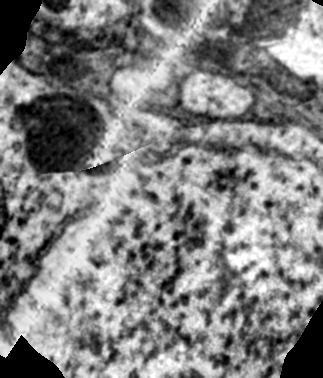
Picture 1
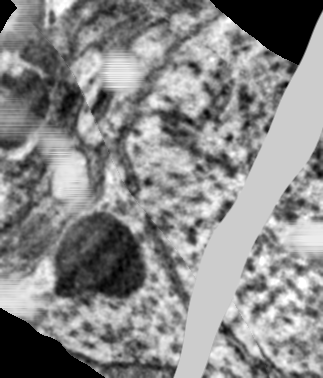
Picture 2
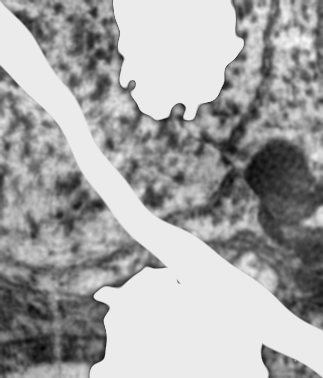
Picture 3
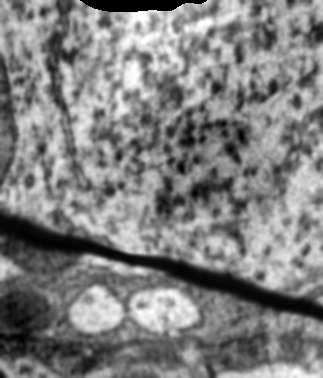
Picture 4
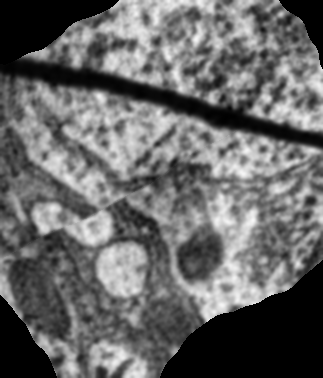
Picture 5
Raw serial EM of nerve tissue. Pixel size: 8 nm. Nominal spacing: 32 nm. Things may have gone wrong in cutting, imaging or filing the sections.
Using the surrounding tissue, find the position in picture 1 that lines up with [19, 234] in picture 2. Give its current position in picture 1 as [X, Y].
[65, 50]

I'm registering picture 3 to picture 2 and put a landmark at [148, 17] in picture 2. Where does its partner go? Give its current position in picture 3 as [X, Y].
[64, 301]

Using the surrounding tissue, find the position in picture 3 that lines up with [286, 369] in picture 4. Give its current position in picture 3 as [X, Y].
[45, 367]

